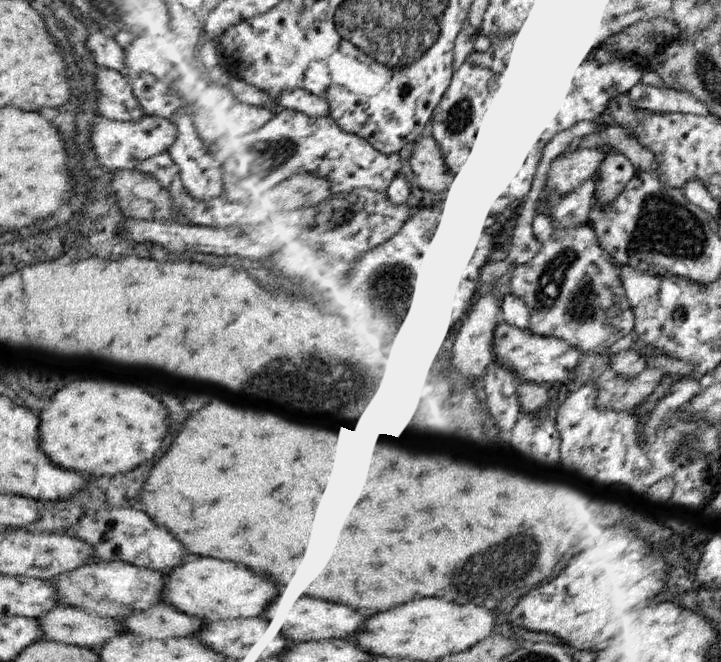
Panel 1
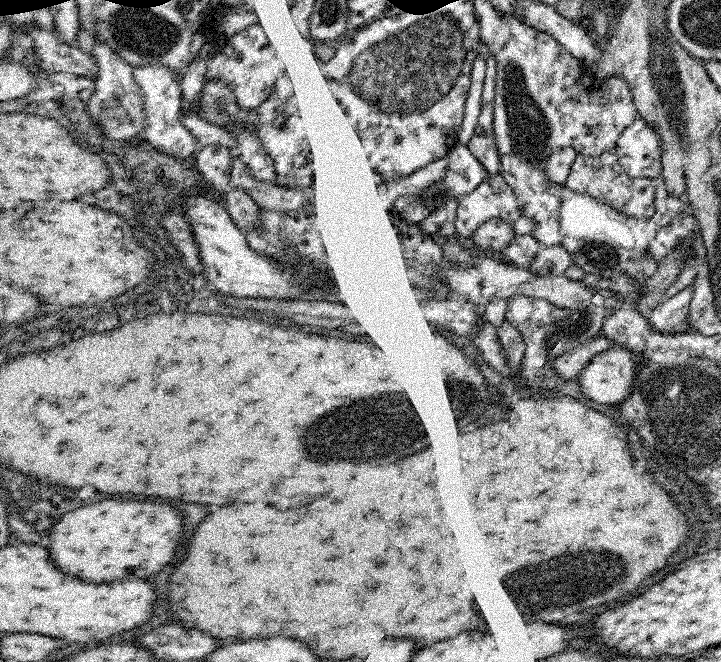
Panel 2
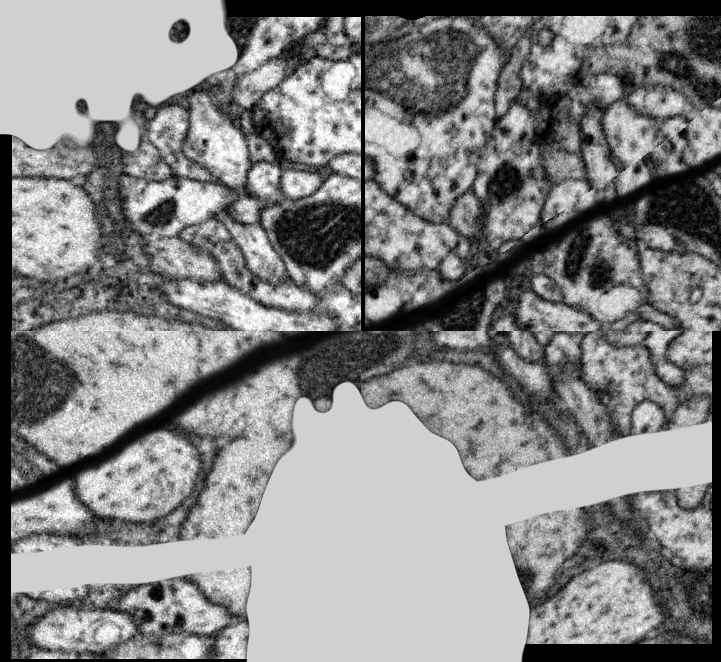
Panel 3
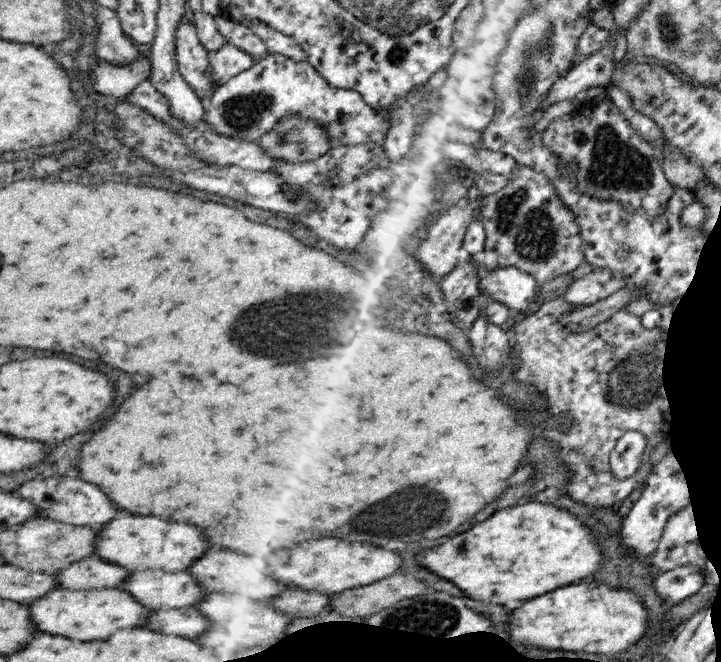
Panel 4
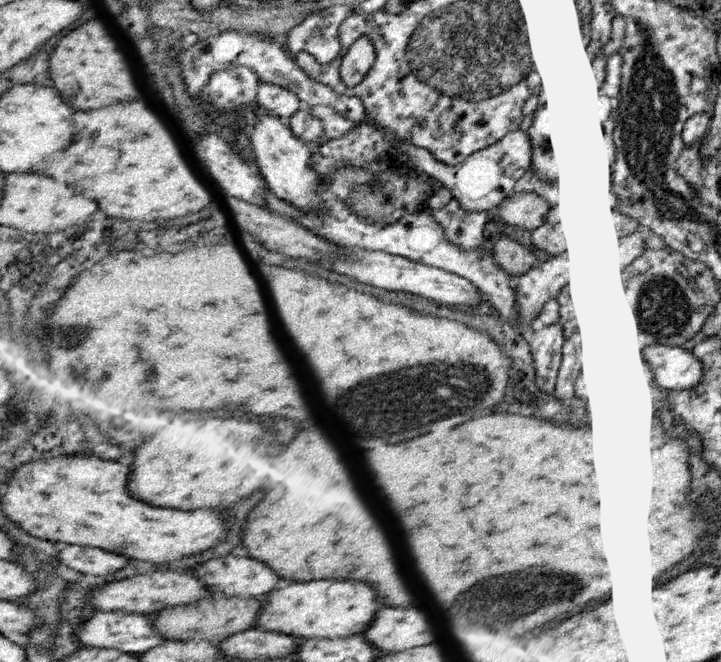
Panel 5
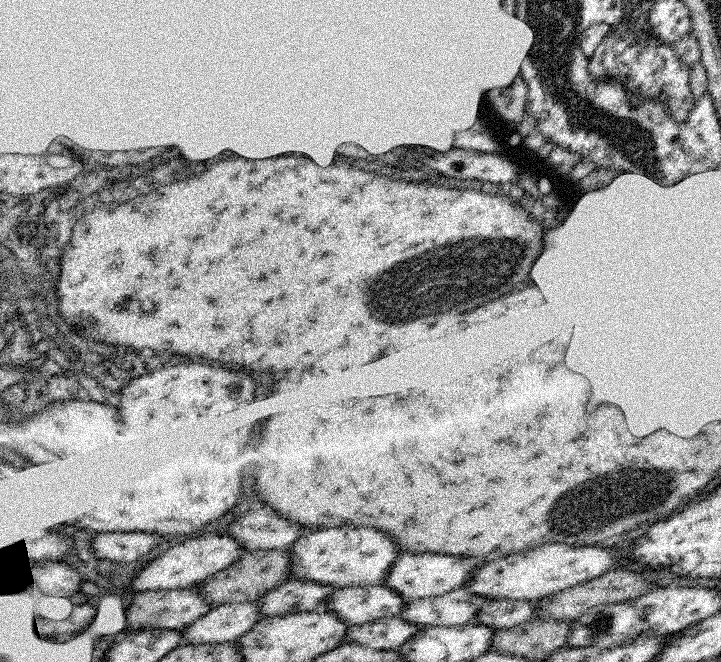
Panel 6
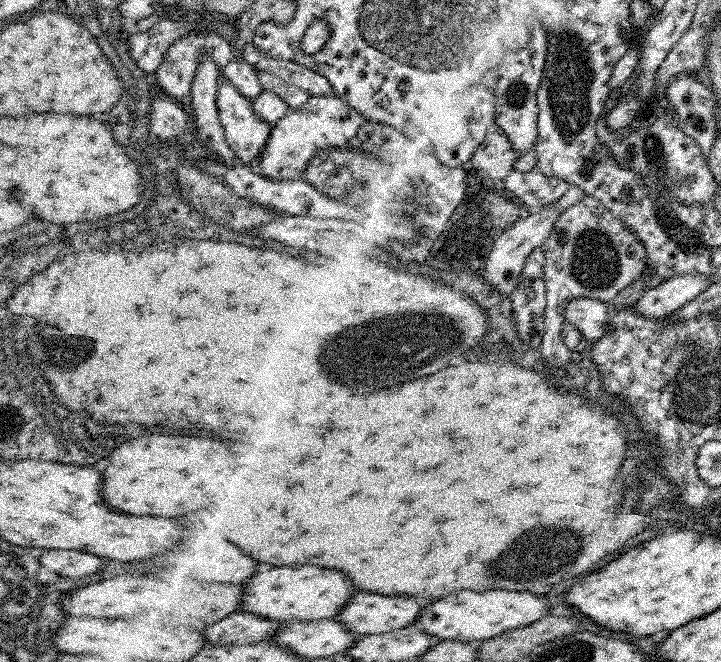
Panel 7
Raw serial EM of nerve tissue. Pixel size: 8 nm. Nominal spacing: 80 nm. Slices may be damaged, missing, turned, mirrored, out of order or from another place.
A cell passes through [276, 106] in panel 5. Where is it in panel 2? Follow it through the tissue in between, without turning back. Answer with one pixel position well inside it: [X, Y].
[166, 131]

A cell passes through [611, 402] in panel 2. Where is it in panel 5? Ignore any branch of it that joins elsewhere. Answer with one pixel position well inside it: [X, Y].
[674, 367]

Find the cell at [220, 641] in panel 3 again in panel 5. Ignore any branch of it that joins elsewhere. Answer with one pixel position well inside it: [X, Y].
[309, 610]

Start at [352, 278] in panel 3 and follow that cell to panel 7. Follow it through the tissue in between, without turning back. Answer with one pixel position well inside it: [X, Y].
[349, 176]

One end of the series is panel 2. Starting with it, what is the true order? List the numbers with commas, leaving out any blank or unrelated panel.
2, 6, 5, 7, 4, 1, 3

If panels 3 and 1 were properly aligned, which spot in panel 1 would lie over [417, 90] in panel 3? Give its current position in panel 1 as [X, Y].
[388, 33]

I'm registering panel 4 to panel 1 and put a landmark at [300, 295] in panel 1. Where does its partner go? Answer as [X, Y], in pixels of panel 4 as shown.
[290, 245]

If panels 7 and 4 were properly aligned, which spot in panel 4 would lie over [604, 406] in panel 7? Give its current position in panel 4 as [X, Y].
[530, 384]

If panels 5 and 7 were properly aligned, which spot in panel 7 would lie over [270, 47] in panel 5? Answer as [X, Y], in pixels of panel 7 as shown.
[232, 21]

